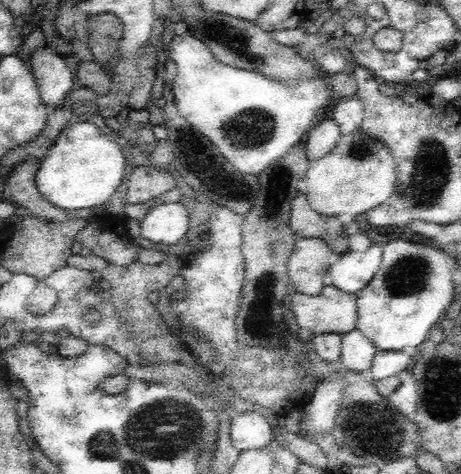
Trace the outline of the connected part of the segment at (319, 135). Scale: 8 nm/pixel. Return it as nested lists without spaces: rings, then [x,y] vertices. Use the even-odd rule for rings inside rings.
[[[328,114],[322,121],[317,121],[308,130],[304,139],[305,153],[308,160],[314,161],[328,154],[341,138],[340,127]]]

